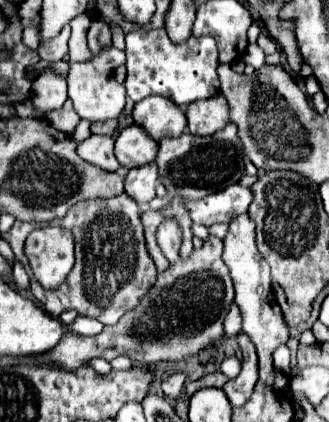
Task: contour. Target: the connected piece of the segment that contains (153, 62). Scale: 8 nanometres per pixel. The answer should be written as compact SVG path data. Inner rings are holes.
M134 30L126 34L126 92L134 102L140 102L146 96L160 94L174 100L180 108L196 100L212 98L220 92L220 80L216 74L218 68L218 50L212 36L188 38L184 44L174 44L166 30Z

